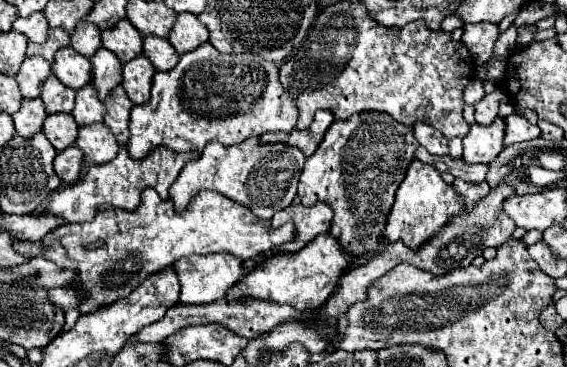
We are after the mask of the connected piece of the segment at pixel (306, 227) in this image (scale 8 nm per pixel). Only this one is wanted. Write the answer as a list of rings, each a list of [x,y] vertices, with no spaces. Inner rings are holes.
[[[312,204],[312,206],[288,206],[280,212],[276,212],[276,216],[272,218],[272,226],[282,226],[284,222],[294,222],[296,224],[296,238],[286,244],[282,250],[284,252],[296,252],[300,248],[304,248],[306,244],[310,244],[318,234],[326,234],[330,230],[330,222],[332,222],[332,208],[328,208],[328,204]]]

